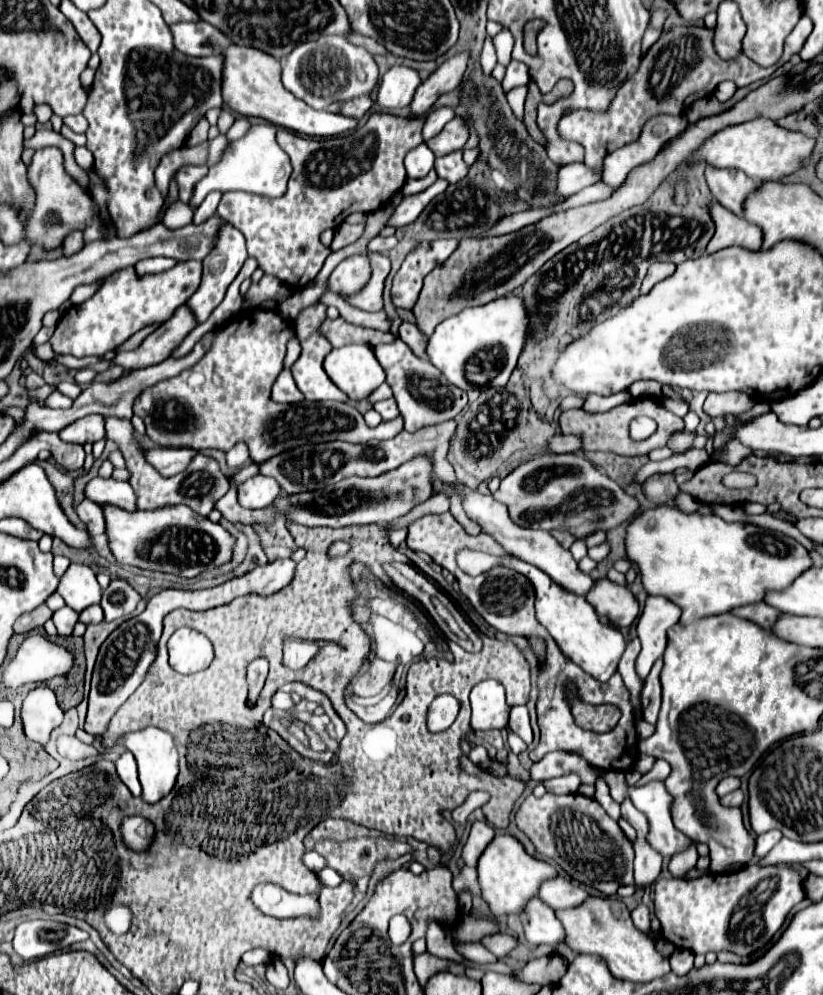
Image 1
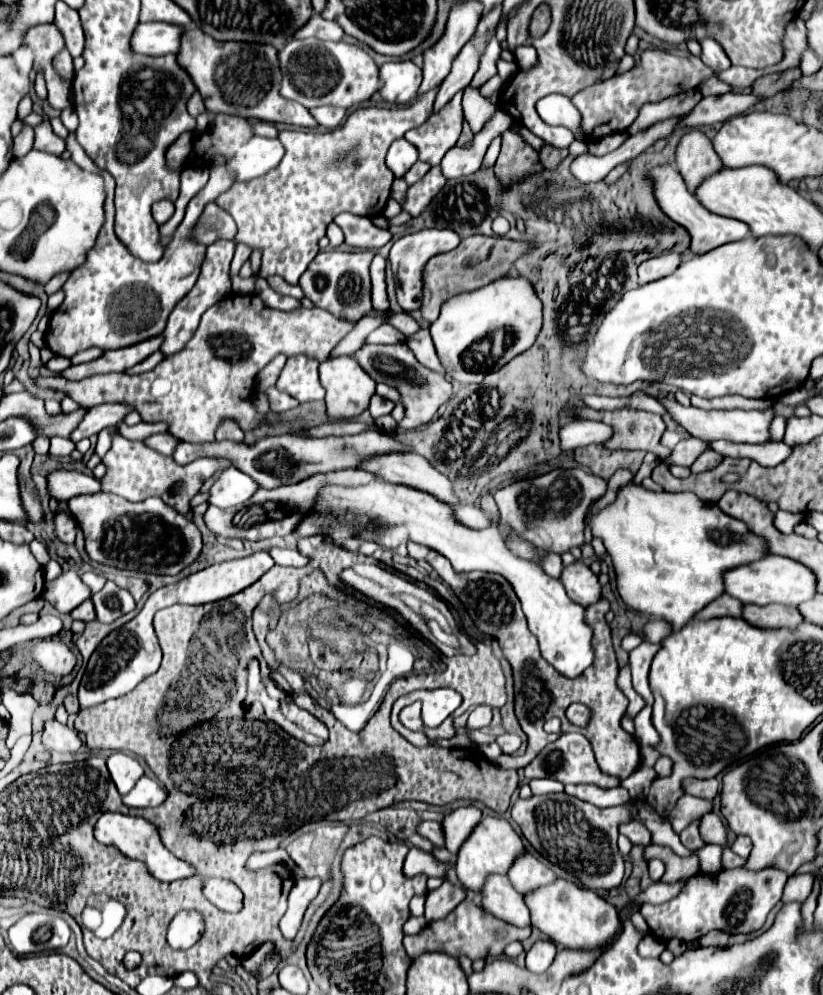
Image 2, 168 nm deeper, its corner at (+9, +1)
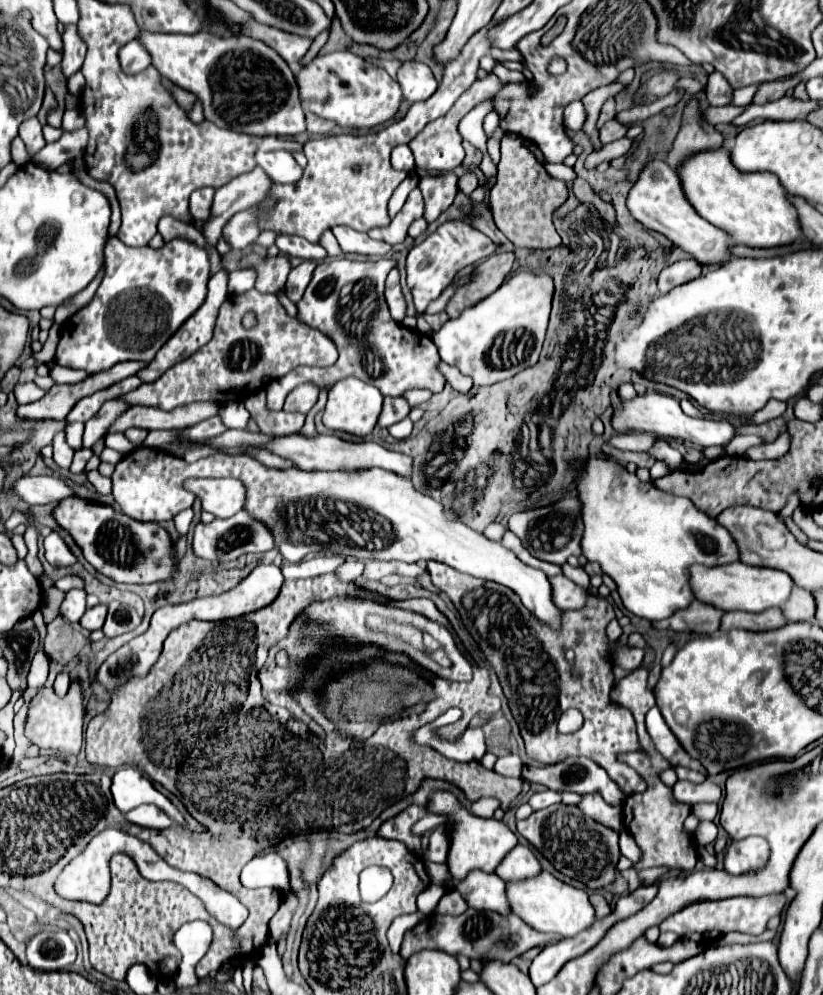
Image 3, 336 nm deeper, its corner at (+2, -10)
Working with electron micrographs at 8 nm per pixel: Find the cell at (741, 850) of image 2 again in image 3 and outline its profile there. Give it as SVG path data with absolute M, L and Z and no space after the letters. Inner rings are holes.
M747 837L743 841L733 841L727 847L723 869L739 875L747 871L755 871L765 865L769 857L769 845L763 837Z

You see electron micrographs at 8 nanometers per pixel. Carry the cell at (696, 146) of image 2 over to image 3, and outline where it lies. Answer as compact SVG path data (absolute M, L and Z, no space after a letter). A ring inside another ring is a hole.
M687 101L685 123L683 123L679 135L675 137L673 149L665 157L667 165L671 165L671 169L675 169L675 171L679 171L681 163L685 159L689 159L691 155L695 155L699 151L709 151L709 149L721 149L723 147L721 133L717 133L713 127L705 125L699 117L701 117L699 103L697 101Z

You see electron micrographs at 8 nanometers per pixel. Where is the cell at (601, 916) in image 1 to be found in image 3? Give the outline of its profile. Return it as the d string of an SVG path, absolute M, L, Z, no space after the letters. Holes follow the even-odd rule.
M547 871L527 881L507 883L507 897L509 897L513 913L519 915L527 925L543 933L557 933L563 939L575 937L577 933L581 933L583 929L589 929L597 921L595 907L591 905L589 895L583 889L575 889L559 881Z

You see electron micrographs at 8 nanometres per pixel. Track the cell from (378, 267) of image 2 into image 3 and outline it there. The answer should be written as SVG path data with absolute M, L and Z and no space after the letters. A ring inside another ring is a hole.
M391 269L389 275L387 275L385 299L387 299L393 321L401 323L403 317L405 317L405 301L403 301L403 293L401 293L401 287L399 287L399 271L397 269Z

